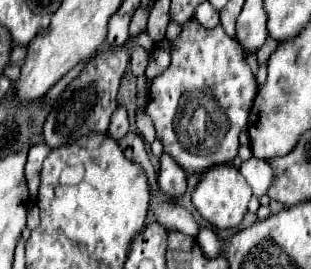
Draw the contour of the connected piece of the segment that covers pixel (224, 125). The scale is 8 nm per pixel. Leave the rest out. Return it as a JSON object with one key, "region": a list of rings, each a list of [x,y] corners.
{"region":[[[189,20],[183,24],[181,34],[171,40],[169,68],[151,80],[147,114],[151,116],[157,136],[163,142],[163,150],[173,156],[173,160],[183,166],[185,172],[201,174],[215,164],[233,162],[239,150],[239,134],[247,128],[247,118],[255,94],[257,80],[245,62],[245,52],[241,52],[241,44],[237,44],[237,40],[231,40],[221,24],[205,30],[195,20]]]}

